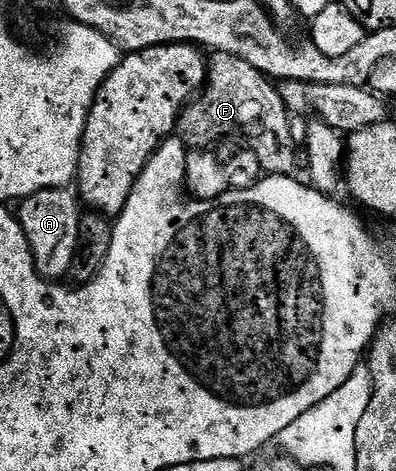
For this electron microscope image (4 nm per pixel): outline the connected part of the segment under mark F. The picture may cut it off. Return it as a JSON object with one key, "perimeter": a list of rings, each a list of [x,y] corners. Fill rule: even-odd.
{"perimeter":[[[213,52],[207,60],[203,91],[181,109],[175,135],[185,143],[186,149],[205,150],[224,136],[243,138],[245,122],[249,128],[255,128],[257,124],[263,126],[283,116],[291,116],[291,113],[281,98],[278,85],[270,77],[235,54]]]}

